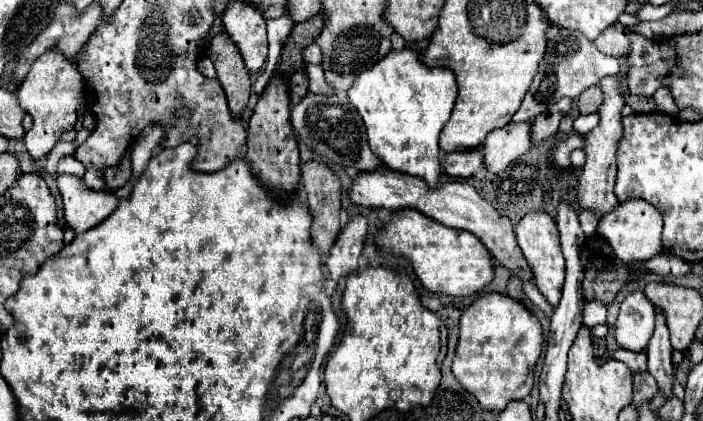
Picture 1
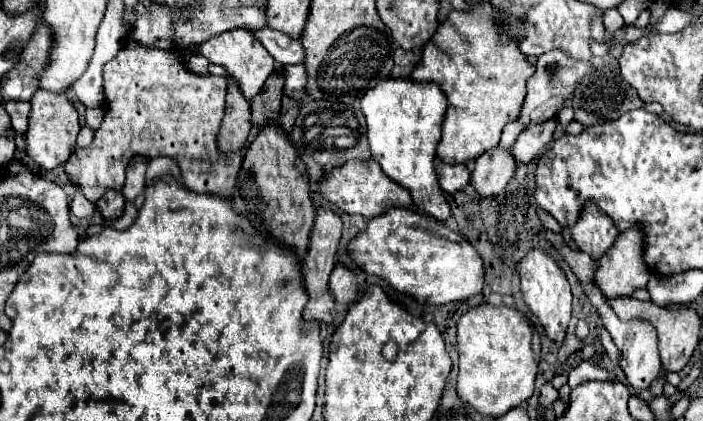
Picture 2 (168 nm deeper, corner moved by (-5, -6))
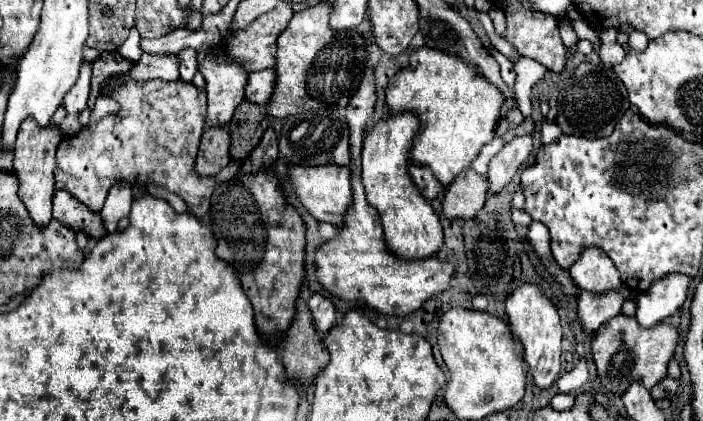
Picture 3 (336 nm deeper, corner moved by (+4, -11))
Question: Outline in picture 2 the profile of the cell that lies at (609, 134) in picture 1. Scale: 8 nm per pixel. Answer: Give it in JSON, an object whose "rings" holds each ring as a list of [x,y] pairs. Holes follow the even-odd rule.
{"rings":[[[590,203],[570,233],[580,251],[600,261],[600,257],[614,245],[618,229],[610,217],[606,217],[594,203]]]}

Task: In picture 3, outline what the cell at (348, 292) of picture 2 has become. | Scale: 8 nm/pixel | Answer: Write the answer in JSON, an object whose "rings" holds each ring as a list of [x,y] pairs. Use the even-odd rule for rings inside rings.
{"rings":[[[313,294],[307,302],[311,314],[313,314],[313,320],[315,320],[315,328],[319,328],[319,332],[327,332],[333,324],[335,324],[335,304],[325,298],[323,294]]]}

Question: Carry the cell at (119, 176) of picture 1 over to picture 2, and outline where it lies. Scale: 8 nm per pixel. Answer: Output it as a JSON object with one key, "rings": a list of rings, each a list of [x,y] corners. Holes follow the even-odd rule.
{"rings":[[[108,191],[108,193],[96,203],[96,207],[100,209],[106,225],[110,225],[114,219],[118,219],[118,217],[122,215],[124,203],[126,203],[126,201],[124,201],[124,197],[122,197],[120,191]]]}

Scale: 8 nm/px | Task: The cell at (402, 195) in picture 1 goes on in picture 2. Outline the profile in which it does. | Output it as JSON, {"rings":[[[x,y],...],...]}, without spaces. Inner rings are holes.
{"rings":[[[372,159],[362,161],[362,163],[344,163],[342,167],[332,167],[330,171],[324,171],[324,175],[320,179],[320,193],[326,201],[336,205],[344,213],[362,215],[366,219],[378,217],[384,211],[388,211],[390,207],[414,209],[410,193],[404,187],[400,187],[398,183],[394,183],[392,179],[388,179],[382,173],[380,165]]]}

